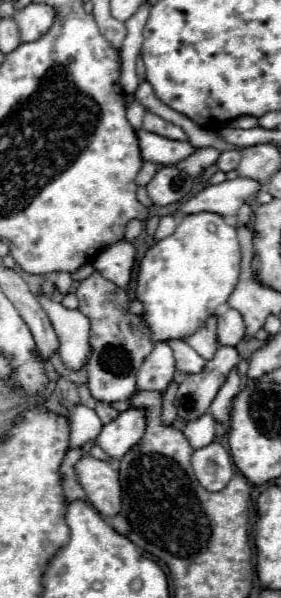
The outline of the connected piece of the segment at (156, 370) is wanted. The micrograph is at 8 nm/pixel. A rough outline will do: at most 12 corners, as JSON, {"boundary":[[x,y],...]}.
{"boundary":[[165,341],[145,357],[137,389],[165,391],[175,357]]}

